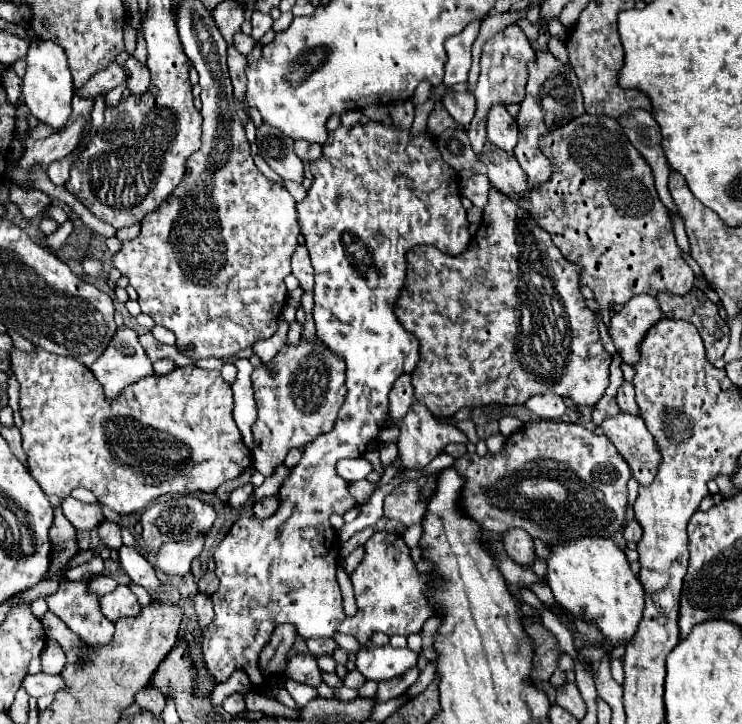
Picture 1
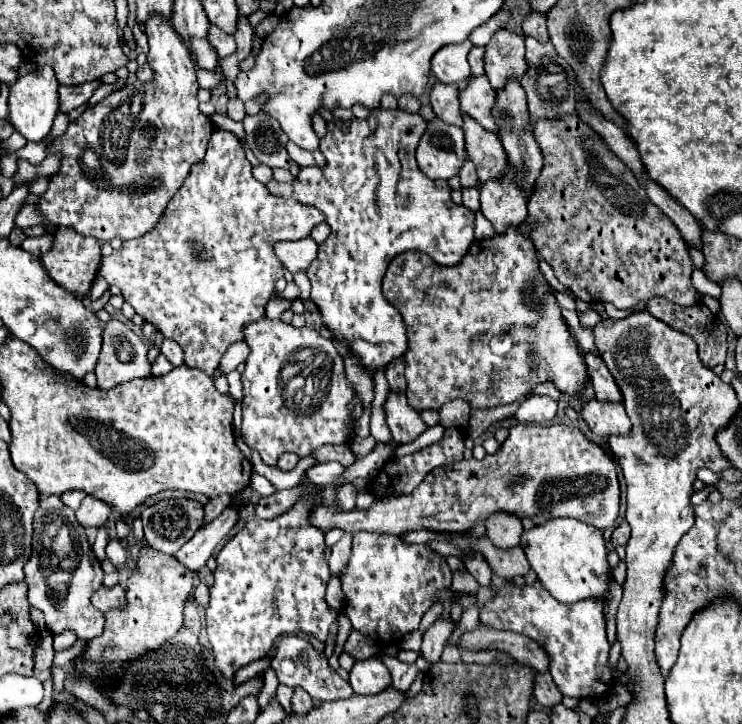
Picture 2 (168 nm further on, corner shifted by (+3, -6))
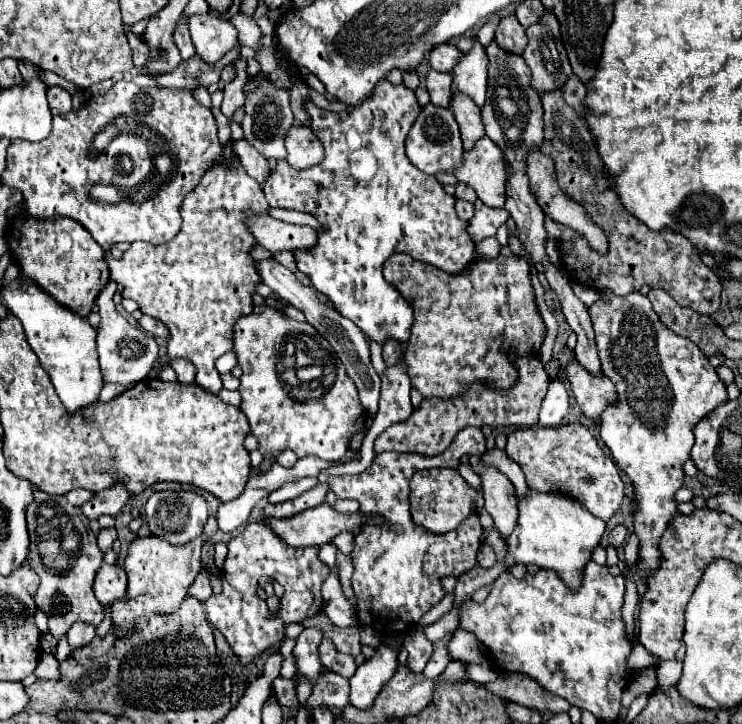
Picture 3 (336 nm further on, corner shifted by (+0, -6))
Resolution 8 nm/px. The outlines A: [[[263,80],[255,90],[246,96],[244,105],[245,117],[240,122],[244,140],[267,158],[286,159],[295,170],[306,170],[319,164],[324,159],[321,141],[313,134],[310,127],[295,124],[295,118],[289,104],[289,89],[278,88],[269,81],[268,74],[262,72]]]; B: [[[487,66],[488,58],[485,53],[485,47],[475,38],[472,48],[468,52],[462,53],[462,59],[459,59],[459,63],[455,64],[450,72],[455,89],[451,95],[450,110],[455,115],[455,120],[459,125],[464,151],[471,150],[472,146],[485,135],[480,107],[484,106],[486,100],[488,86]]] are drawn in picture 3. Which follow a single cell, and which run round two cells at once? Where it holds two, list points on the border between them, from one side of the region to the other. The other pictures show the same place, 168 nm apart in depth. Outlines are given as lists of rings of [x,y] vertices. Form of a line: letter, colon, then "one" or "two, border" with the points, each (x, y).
A: two, border (293, 122), (283, 136), (286, 158)
B: two, border (455, 90), (468, 95), (479, 107)

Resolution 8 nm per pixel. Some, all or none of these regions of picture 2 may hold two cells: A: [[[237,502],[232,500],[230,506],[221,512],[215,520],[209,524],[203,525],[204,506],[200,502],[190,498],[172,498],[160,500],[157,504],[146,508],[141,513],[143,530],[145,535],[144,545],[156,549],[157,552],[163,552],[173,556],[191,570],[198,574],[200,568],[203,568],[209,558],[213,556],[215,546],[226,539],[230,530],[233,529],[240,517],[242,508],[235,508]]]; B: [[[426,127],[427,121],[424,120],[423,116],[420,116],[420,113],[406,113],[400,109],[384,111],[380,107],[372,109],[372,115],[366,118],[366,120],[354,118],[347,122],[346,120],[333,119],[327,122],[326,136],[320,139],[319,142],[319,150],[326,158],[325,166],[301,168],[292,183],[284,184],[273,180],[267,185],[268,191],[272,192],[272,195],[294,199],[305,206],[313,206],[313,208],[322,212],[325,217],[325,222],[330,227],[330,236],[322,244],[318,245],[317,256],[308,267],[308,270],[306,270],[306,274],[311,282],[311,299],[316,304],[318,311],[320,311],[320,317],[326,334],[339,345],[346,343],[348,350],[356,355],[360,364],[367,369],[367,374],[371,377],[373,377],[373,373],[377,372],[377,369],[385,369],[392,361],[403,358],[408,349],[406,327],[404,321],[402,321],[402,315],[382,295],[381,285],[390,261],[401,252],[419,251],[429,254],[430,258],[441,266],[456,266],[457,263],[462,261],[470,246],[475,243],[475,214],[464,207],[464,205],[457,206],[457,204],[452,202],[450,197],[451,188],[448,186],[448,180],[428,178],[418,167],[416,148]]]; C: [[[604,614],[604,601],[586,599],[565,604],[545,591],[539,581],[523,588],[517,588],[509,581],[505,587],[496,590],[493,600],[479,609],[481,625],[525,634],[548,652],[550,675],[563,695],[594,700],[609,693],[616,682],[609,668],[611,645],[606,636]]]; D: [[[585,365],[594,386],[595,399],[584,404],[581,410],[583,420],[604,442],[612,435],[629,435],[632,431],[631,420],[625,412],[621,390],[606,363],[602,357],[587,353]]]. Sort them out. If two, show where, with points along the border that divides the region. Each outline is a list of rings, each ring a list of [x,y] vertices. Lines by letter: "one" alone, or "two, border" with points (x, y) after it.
A: two, border (203, 525), (188, 540), (172, 555)
B: one
C: one
D: two, border (594, 399), (608, 401), (622, 403)

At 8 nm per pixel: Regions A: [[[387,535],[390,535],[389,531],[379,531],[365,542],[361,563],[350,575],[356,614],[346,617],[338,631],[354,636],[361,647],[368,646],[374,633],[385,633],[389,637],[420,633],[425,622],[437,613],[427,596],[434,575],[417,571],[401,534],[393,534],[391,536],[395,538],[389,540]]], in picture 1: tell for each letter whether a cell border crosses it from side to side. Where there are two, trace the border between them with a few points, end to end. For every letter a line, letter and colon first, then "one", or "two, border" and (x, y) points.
A: one

